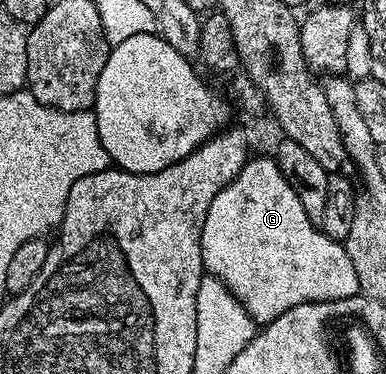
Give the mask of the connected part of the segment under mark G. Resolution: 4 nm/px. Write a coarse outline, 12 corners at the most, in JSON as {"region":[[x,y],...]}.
{"region":[[271,155],[202,222],[205,273],[260,326],[325,299],[334,242]]}

